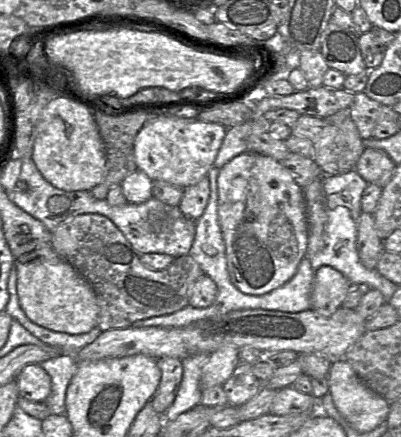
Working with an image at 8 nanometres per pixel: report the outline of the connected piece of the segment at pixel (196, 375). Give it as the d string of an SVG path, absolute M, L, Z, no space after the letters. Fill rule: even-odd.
M198 353L182 360L182 381L173 403L164 413L165 421L173 421L180 414L187 412L200 404L202 398L200 378L202 368L208 361L208 358L209 354Z

